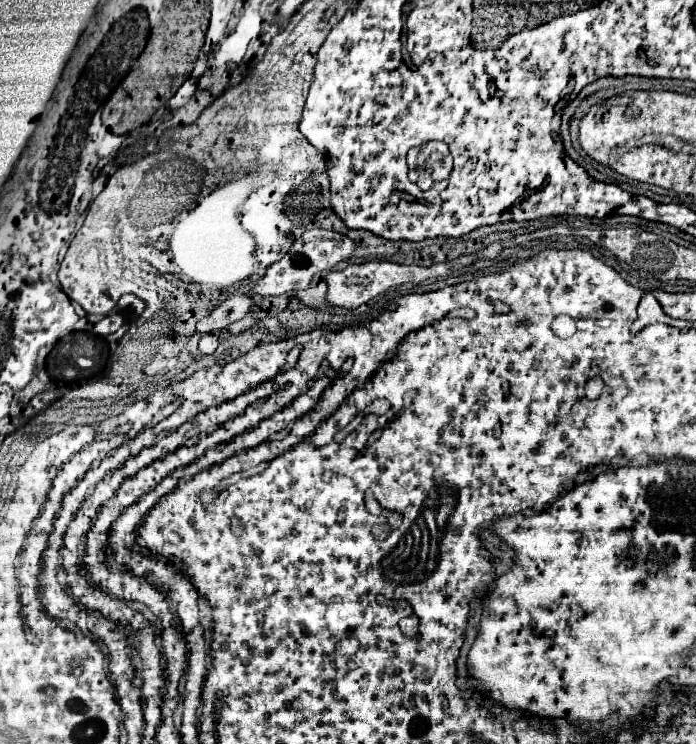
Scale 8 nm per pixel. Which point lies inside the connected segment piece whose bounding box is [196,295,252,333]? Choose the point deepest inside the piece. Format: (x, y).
(235, 307)

